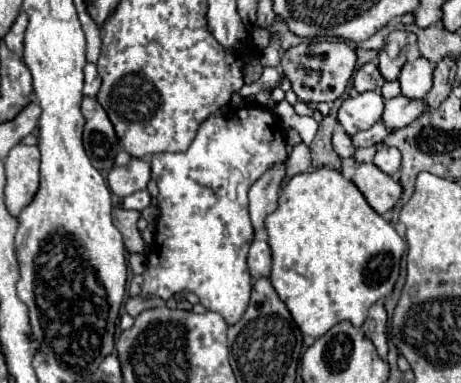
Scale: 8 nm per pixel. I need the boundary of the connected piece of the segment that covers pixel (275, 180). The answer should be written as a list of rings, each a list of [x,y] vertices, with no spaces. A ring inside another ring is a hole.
[[[277,162],[271,166],[249,190],[249,212],[255,230],[263,228],[265,216],[277,208],[279,192],[285,180],[285,162]]]

